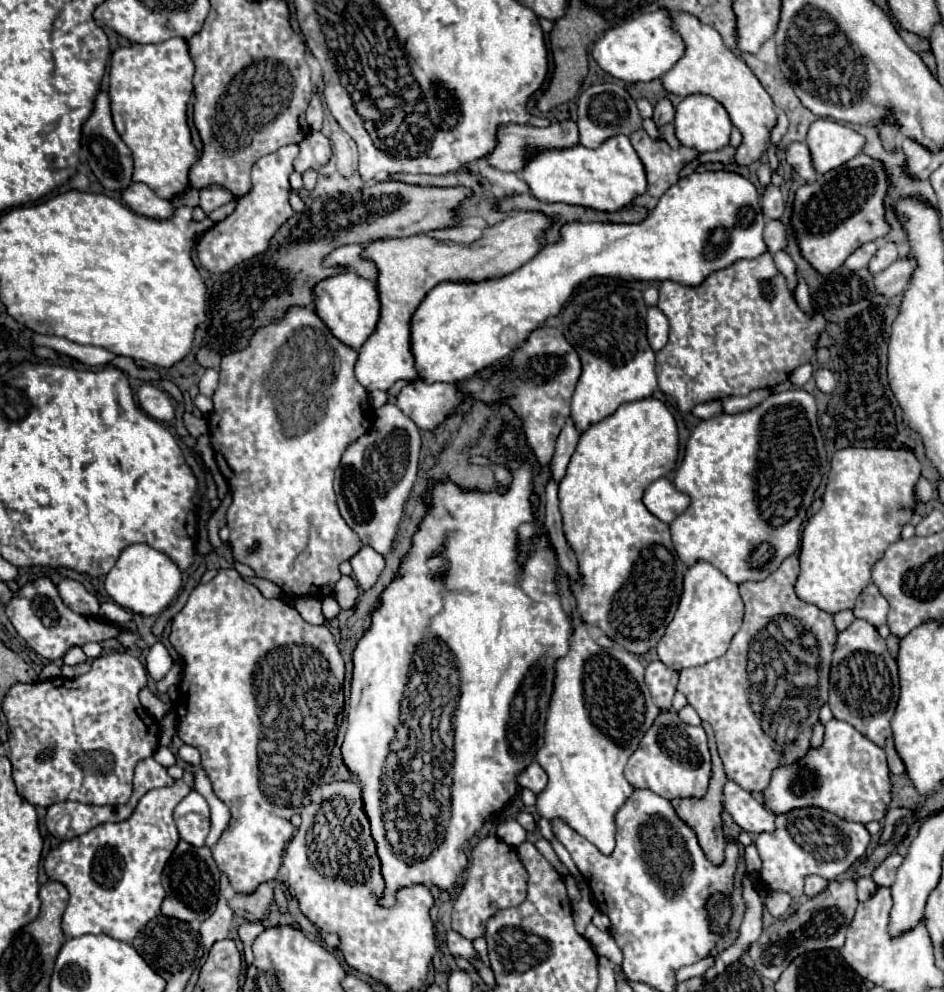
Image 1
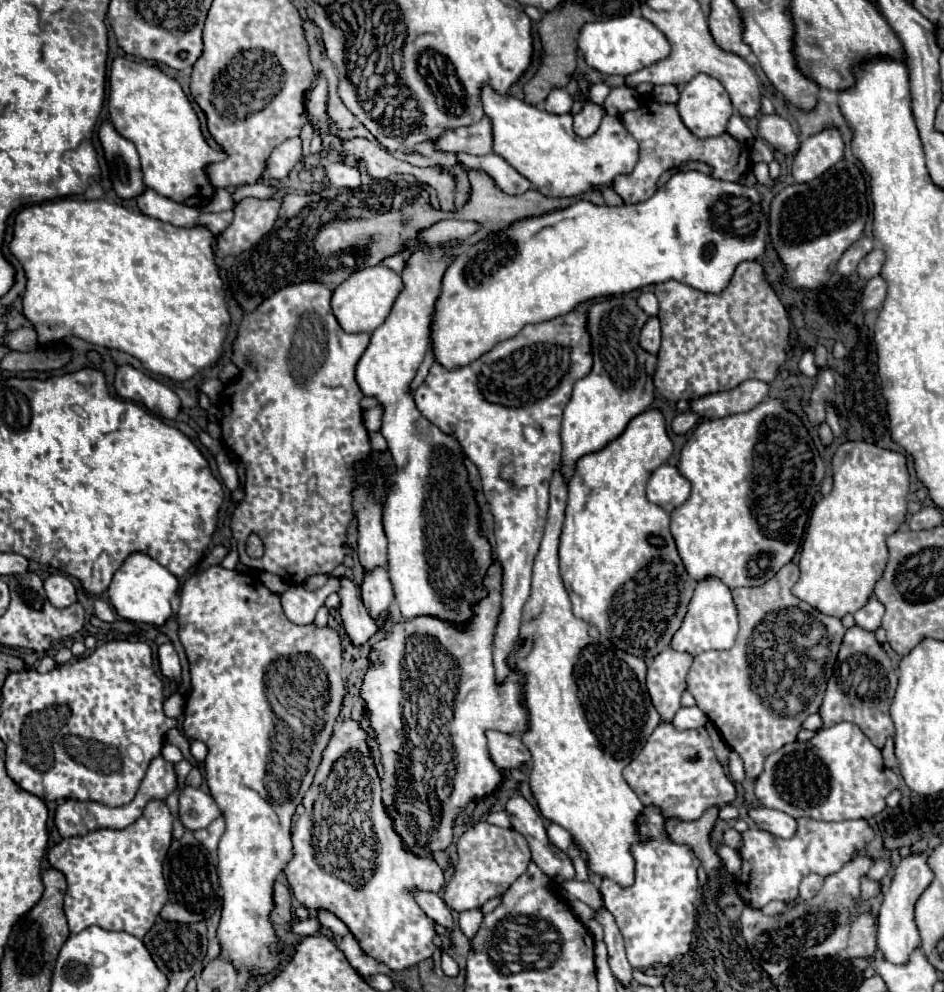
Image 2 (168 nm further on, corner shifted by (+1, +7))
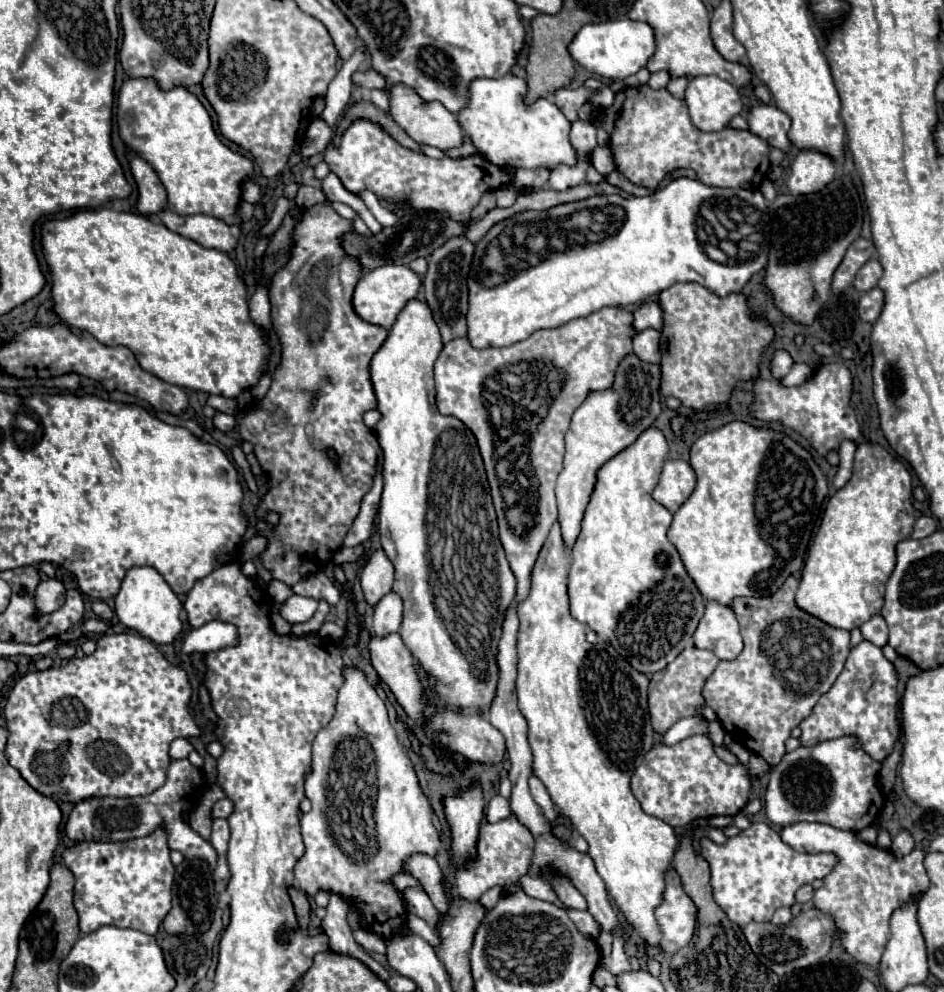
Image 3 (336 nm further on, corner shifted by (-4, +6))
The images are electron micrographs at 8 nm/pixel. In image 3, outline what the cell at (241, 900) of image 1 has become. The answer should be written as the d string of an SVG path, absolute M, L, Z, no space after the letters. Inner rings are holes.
M289 887L289 897L291 897L291 901L293 901L293 907L295 907L295 915L297 915L299 927L301 927L301 929L307 929L307 925L309 925L309 913L311 913L307 895L301 893L301 891L297 891L295 887Z

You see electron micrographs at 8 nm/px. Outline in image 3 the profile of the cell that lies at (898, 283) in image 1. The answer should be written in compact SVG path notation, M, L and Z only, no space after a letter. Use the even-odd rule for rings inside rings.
M873 287L871 291L867 291L867 293L861 295L861 301L859 301L859 317L863 321L875 323L877 317L881 315L883 303L885 303L885 293L879 287Z

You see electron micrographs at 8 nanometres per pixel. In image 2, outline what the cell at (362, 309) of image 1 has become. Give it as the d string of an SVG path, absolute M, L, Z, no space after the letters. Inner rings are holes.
M372 266L358 270L334 290L332 296L334 316L338 318L340 326L346 332L374 332L388 318L402 288L404 288L402 278L386 266Z

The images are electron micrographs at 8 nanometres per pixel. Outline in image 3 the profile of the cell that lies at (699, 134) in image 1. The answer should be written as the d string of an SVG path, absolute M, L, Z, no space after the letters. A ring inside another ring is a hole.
M701 75L689 81L685 103L691 123L701 131L721 131L743 109L739 91L717 75Z

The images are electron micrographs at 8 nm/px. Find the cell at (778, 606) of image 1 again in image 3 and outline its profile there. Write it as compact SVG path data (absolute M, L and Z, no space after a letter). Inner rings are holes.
M789 575L785 583L769 597L735 597L731 601L731 609L741 625L745 649L733 661L719 661L703 687L703 699L717 713L725 733L729 733L733 741L747 747L751 753L763 757L771 767L783 757L785 741L791 737L791 729L807 719L821 695L831 689L851 649L849 633L845 629L831 627L795 605L797 587L799 579Z

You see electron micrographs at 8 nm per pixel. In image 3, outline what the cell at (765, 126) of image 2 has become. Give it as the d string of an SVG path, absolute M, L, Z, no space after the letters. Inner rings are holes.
M759 105L753 107L747 115L749 131L761 139L765 139L771 147L777 147L781 151L789 151L789 127L791 119L775 105Z

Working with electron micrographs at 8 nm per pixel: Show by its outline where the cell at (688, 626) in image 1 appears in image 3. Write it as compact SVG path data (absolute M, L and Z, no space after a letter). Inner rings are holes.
M707 601L705 615L693 633L693 643L699 649L713 651L719 659L735 659L743 649L743 639L733 609Z

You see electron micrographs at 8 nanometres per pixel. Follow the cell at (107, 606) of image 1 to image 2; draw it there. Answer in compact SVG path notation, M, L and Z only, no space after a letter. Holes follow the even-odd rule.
M96 600L96 602L94 602L94 612L96 612L96 616L98 616L100 620L104 620L104 622L114 622L114 620L116 620L116 614L114 614L112 606L110 606L108 602L104 602L104 600Z

